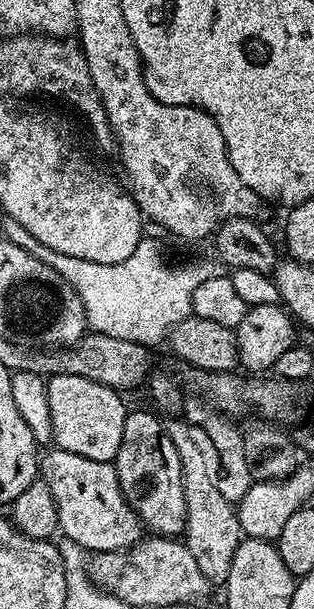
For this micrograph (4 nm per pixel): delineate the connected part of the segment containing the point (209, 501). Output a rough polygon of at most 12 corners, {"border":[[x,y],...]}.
{"border":[[164,422],[184,480],[184,541],[211,584],[225,583],[244,535],[212,484],[190,426]]}

